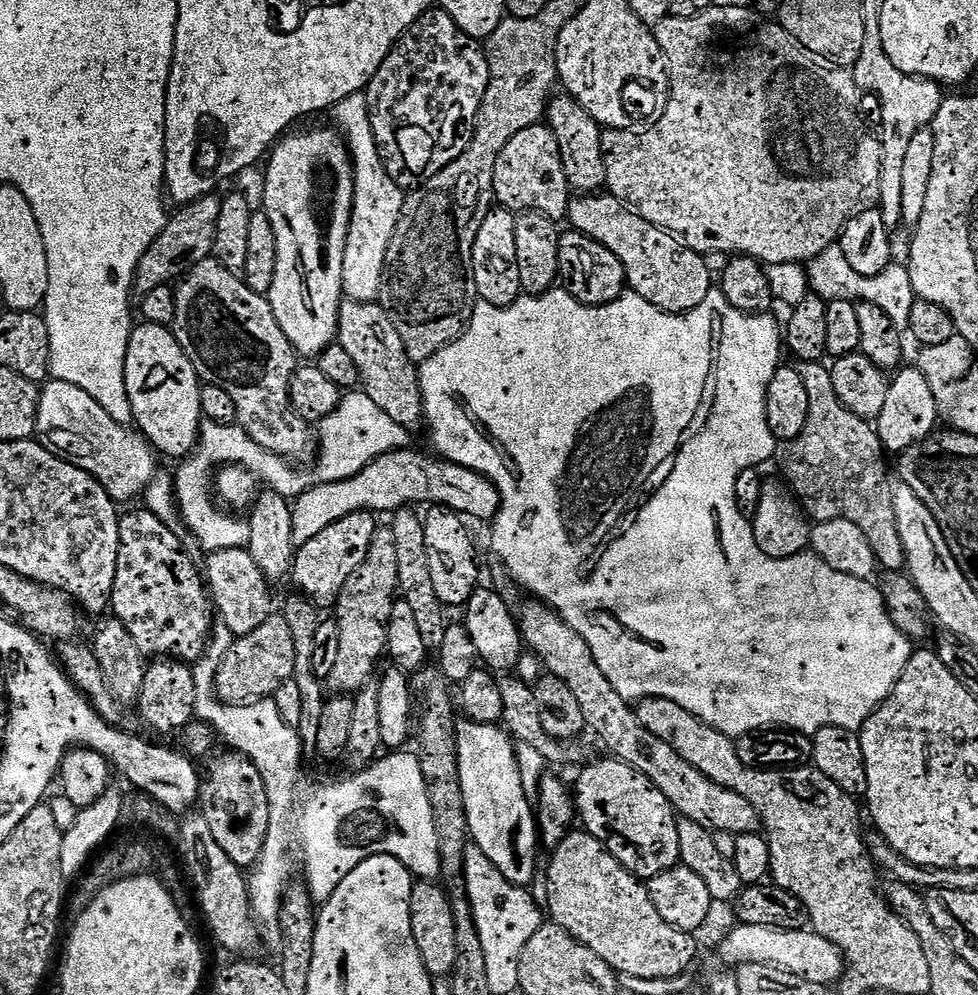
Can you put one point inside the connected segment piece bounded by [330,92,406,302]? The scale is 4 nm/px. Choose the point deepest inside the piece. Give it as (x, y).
(378, 201)

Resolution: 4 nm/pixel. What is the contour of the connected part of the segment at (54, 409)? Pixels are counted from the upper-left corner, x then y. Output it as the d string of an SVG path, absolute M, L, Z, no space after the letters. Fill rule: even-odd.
M49 379L40 388L35 439L58 458L86 470L117 502L132 500L156 479L157 453L135 427L119 424L78 386Z

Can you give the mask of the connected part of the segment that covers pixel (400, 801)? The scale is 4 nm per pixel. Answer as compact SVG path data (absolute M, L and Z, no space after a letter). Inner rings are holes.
M204 678L196 682L196 716L211 728L221 741L228 742L227 747L249 756L258 766L262 774L262 782L266 782L266 794L270 798L270 830L264 853L251 869L247 877L249 902L252 915L261 925L272 924L272 929L266 932L266 940L280 944L280 897L286 887L284 880L284 855L291 850L292 844L300 847L304 855L303 879L308 885L312 899L323 902L338 890L342 878L354 870L366 858L371 856L393 856L406 866L416 878L436 878L440 876L440 856L438 834L435 833L434 811L431 810L430 798L427 796L427 782L422 774L419 758L408 750L396 750L391 754L381 755L373 759L369 768L348 776L345 780L336 780L333 784L320 784L317 788L304 788L300 781L300 756L302 745L299 731L293 725L286 723L282 714L278 714L275 699L265 698L247 704L225 704L219 698L213 698L214 688Z

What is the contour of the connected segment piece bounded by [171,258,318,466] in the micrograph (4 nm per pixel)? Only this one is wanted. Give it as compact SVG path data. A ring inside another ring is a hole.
M215 258L200 261L182 277L176 288L176 320L171 329L201 381L222 386L222 390L234 398L236 423L250 434L254 442L258 442L258 446L296 466L304 466L300 464L307 460L308 463L315 461L318 440L313 425L296 416L290 400L290 380L298 367L298 353L290 338L282 334L282 326L278 326L278 318L274 318L267 296L250 290L237 273L226 270L226 266L219 264Z

